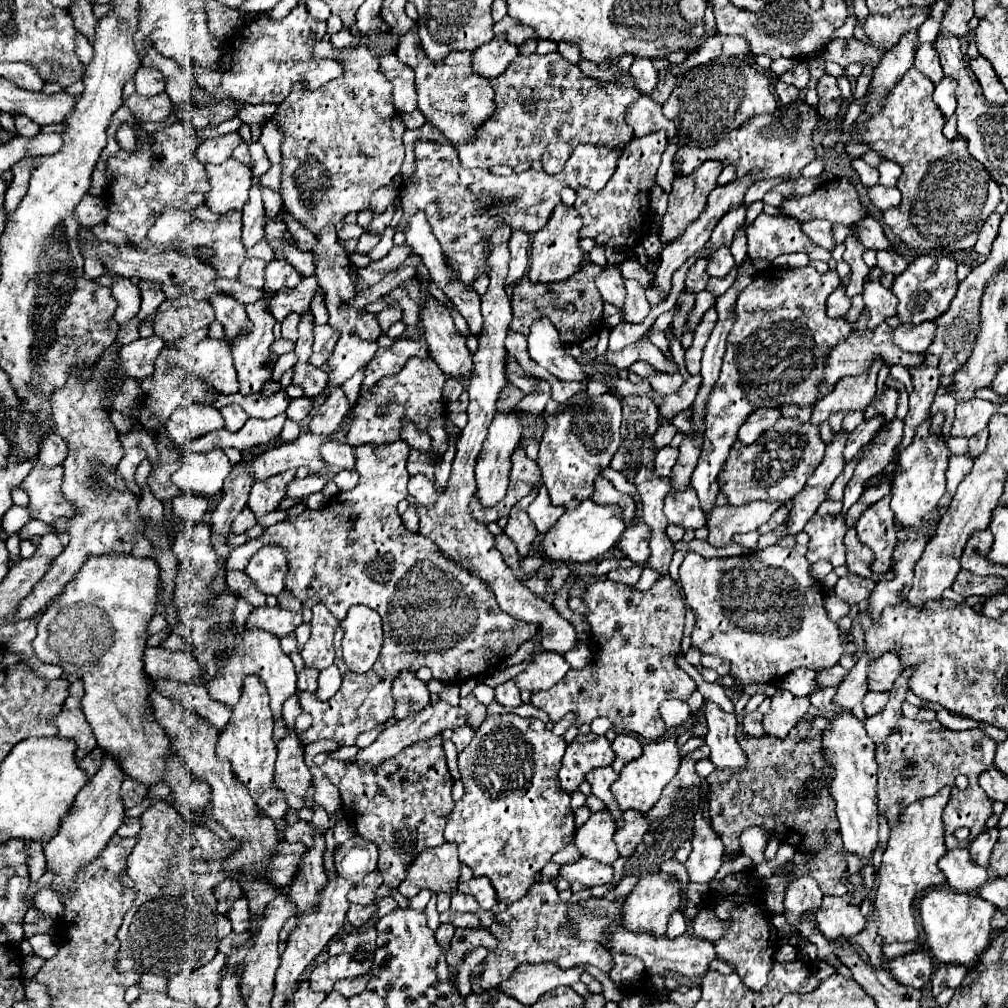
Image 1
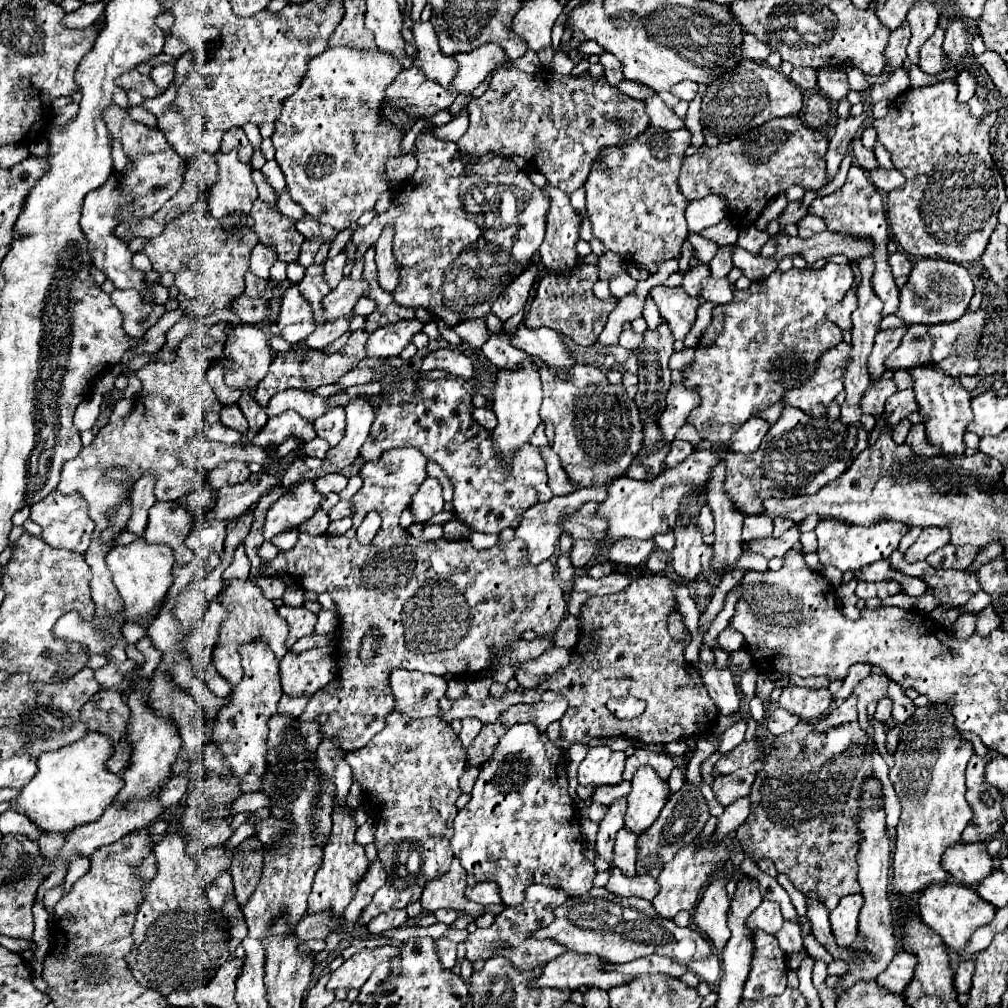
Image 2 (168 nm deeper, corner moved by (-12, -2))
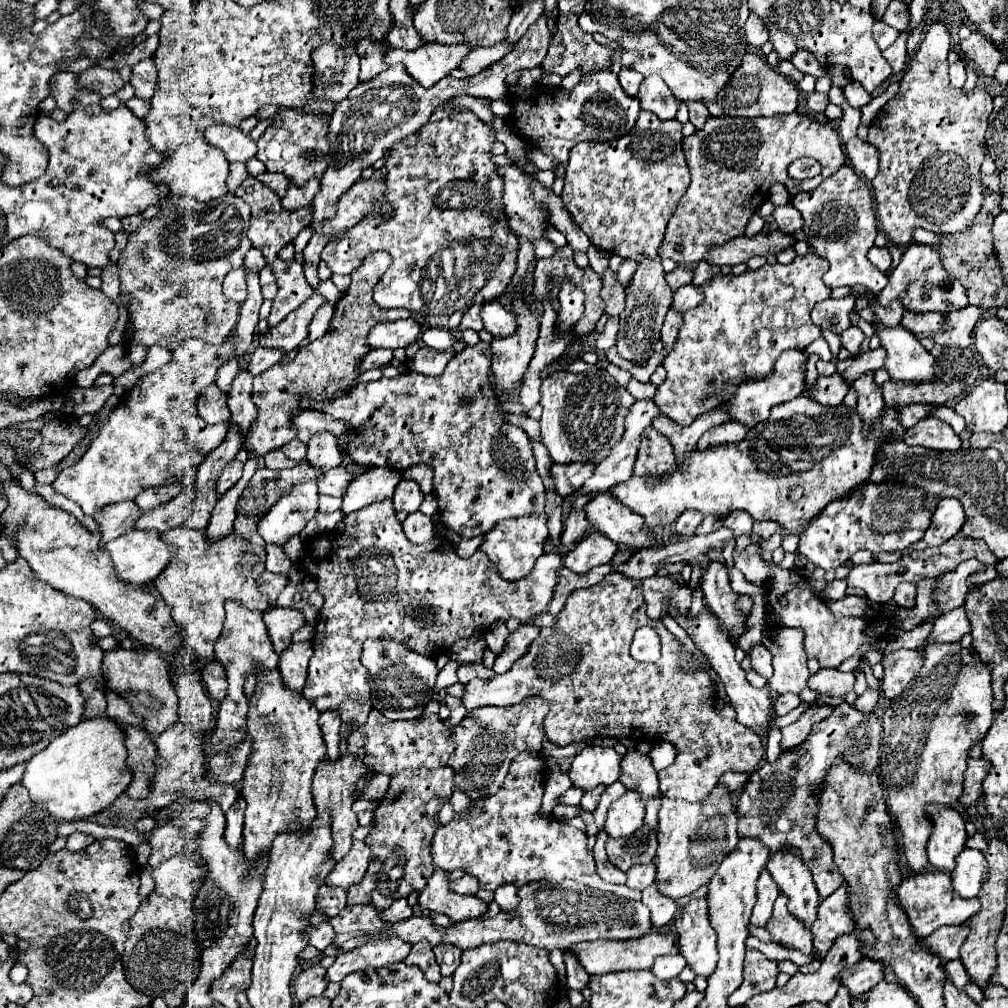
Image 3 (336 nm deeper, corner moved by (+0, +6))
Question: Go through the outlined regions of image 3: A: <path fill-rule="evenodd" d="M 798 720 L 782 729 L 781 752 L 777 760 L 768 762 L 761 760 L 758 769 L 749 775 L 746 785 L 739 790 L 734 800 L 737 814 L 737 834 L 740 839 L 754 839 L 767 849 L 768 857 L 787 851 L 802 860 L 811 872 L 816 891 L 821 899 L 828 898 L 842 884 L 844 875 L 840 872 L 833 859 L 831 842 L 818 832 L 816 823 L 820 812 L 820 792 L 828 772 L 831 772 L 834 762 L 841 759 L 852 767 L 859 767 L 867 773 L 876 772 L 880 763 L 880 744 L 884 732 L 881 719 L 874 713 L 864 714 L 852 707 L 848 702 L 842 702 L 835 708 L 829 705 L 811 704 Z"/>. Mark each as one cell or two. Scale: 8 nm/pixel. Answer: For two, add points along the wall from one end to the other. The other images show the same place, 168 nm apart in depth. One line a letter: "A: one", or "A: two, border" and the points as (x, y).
A: two, border (834, 708), (811, 728), (800, 743), (782, 751)

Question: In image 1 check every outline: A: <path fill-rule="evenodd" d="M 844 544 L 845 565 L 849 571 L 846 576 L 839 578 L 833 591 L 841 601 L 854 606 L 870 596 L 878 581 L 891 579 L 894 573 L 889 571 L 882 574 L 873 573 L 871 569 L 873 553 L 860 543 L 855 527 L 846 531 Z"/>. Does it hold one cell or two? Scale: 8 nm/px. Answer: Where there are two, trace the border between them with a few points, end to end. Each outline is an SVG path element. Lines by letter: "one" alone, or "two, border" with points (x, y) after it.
A: two, border (849, 572), (858, 573), (877, 582)

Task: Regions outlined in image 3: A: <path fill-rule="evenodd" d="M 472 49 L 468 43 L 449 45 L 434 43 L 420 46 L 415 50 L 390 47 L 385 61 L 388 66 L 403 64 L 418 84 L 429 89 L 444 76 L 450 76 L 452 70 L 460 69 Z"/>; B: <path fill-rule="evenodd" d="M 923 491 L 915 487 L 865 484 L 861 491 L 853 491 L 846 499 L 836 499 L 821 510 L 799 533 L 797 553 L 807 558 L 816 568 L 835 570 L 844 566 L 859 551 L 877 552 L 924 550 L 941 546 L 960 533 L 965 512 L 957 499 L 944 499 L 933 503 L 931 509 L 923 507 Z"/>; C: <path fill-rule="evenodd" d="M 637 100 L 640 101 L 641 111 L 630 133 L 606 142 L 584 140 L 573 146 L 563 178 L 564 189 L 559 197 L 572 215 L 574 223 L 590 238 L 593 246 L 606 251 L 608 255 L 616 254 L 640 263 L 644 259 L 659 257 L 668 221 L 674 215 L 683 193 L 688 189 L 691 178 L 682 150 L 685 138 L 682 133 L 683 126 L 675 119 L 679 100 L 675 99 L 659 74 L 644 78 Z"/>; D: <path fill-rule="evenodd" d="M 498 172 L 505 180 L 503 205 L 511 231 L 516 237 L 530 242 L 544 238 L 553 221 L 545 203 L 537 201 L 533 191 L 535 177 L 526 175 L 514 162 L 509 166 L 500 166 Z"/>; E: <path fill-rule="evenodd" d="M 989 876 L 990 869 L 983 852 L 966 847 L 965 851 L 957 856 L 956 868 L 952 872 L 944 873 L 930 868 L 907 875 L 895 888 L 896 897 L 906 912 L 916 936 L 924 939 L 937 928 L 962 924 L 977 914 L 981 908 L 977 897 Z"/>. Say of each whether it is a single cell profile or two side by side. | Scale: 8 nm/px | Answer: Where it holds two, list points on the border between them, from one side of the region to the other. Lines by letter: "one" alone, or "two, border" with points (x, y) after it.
A: one
B: two, border (937, 503), (929, 517), (930, 521), (925, 530), (907, 550)
C: two, border (641, 110), (650, 111), (659, 119), (674, 119)
D: one
E: two, border (949, 873), (951, 887), (959, 895), (965, 898), (976, 897)

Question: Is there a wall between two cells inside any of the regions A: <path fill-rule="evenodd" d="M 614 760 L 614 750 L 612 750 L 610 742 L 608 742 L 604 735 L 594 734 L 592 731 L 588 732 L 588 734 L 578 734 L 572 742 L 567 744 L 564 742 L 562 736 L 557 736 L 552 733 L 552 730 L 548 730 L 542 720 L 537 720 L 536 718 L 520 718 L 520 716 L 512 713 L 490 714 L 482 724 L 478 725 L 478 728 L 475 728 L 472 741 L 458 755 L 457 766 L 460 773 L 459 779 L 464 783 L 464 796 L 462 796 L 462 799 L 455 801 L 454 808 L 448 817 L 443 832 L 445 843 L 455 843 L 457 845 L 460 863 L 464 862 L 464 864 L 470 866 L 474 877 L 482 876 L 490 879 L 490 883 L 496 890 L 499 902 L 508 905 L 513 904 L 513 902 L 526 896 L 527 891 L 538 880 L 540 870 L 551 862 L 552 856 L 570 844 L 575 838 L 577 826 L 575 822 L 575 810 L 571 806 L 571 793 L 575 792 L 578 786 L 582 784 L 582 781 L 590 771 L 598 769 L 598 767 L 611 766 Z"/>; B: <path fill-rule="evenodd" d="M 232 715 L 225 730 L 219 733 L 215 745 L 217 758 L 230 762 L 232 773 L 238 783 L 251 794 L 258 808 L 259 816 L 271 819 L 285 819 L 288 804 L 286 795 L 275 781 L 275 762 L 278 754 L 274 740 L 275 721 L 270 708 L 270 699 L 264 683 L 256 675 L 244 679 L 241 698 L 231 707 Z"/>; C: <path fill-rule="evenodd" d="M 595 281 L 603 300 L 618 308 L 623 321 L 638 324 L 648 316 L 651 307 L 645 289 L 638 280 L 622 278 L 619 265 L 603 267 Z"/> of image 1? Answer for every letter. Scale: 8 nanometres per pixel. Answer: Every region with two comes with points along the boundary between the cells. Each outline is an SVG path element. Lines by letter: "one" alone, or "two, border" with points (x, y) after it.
A: two, border (567, 744), (562, 754), (557, 776), (560, 786), (570, 793)
B: one
C: two, border (624, 279), (625, 297), (623, 315)

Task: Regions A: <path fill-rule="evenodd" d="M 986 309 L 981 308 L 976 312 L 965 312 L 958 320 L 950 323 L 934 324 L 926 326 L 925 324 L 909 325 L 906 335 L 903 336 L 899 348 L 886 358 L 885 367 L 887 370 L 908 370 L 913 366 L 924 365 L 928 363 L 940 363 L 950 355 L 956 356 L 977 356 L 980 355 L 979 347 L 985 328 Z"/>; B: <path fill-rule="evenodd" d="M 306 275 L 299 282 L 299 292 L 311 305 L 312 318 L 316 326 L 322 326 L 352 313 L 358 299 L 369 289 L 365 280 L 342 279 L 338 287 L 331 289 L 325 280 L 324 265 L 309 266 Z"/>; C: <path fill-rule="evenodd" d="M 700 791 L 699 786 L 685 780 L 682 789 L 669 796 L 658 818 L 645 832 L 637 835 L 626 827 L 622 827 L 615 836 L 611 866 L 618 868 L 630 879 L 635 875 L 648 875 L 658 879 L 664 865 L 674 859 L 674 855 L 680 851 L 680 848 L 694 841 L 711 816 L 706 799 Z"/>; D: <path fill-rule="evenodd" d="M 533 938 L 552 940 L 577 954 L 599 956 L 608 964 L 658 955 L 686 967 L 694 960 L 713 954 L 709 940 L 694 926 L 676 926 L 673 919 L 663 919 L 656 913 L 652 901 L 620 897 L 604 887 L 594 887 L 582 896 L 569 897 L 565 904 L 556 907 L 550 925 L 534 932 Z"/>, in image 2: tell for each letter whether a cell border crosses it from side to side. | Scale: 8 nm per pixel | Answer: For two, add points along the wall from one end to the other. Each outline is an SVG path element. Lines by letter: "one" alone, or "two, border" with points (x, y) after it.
A: two, border (927, 326), (927, 332), (931, 339), (930, 359), (932, 361)
B: two, border (331, 289), (321, 299), (320, 303), (325, 322)
C: two, border (639, 835), (634, 862), (636, 874)
D: one

